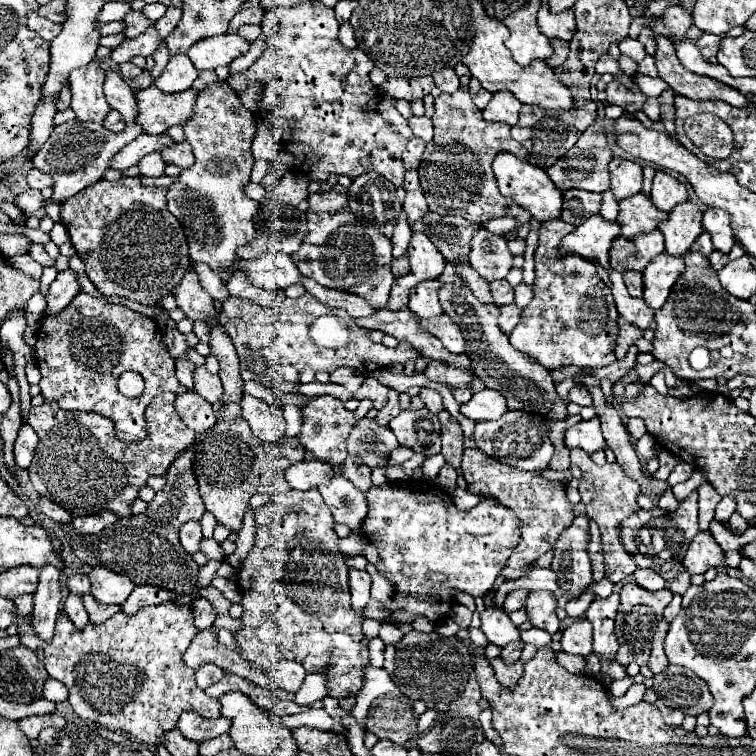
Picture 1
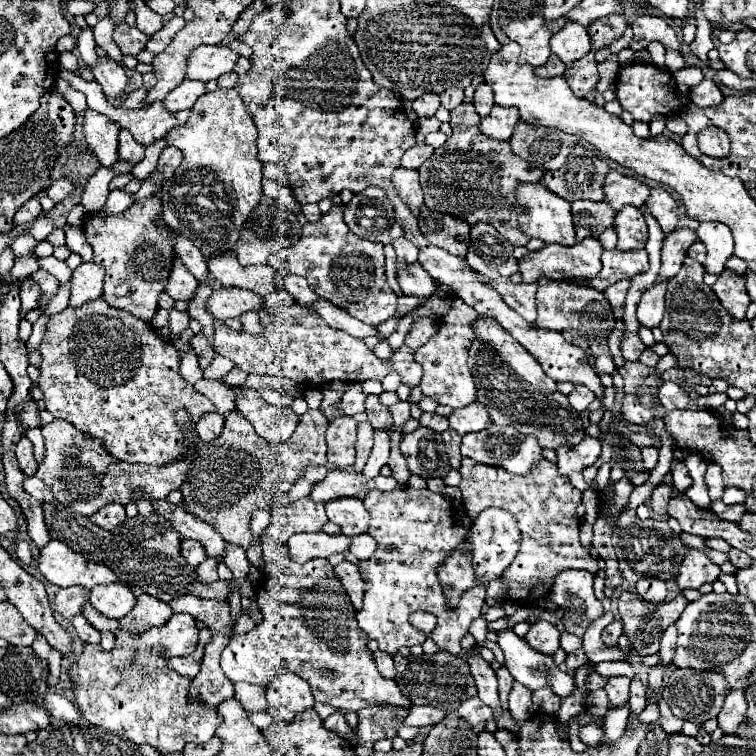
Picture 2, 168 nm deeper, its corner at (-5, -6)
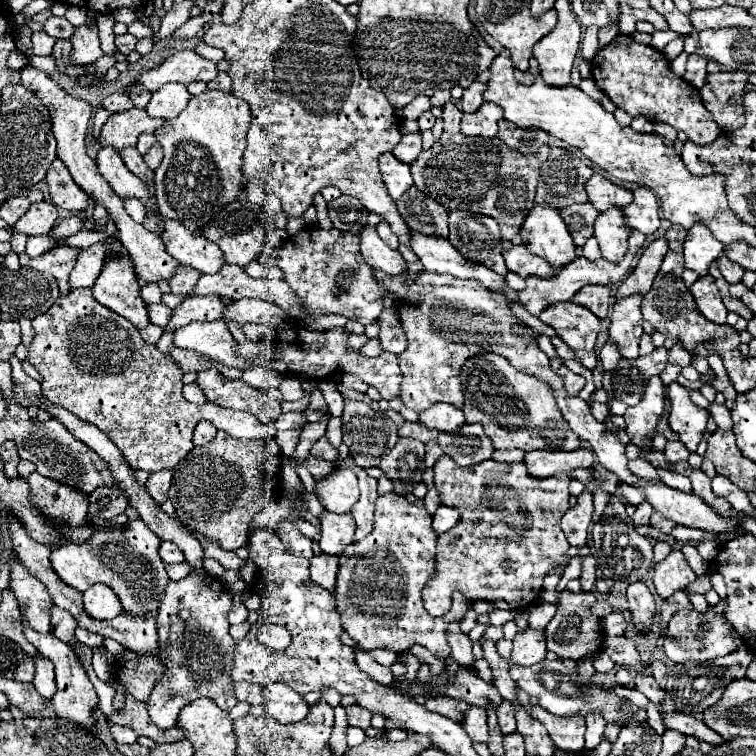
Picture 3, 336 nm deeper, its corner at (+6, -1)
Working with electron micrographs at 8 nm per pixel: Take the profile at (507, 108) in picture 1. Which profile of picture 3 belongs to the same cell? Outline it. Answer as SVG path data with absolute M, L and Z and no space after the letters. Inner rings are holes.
M484 102L480 110L462 116L462 132L468 136L496 136L498 120L504 118L504 112L494 102Z

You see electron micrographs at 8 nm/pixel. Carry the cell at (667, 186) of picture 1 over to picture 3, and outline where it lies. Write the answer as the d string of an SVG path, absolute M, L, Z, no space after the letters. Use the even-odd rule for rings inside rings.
M640 186L634 190L634 200L624 208L628 226L650 236L660 226L660 206L652 190Z

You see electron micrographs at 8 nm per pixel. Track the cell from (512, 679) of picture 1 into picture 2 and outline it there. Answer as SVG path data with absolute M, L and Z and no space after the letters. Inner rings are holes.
M517 681L513 683L511 695L509 695L509 713L511 713L511 719L515 723L523 723L523 721L531 719L531 715L533 715L533 711L531 711L531 691Z

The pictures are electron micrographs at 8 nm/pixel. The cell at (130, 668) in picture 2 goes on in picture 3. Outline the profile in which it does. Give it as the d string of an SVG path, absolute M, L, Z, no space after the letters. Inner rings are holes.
M114 672L114 678L110 678L106 682L108 686L112 686L114 690L122 688L124 690L124 708L122 710L116 710L114 716L108 718L110 724L118 724L118 726L126 726L126 728L132 728L138 736L148 736L152 738L156 744L168 744L168 742L176 742L176 740L182 740L186 738L184 730L176 724L168 730L160 730L148 716L148 710L146 710L146 702L140 702L136 700L128 690L126 686L118 680L118 674Z

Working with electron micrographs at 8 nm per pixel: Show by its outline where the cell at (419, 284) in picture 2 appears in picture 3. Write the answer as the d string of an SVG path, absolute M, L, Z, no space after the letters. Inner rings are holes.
M374 228L360 232L360 252L364 260L374 268L390 276L402 276L406 272L406 260L398 250L392 250Z

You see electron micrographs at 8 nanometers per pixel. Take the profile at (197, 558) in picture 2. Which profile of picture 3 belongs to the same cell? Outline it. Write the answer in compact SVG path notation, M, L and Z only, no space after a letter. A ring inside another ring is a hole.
M162 542L160 544L160 558L166 562L166 564L178 564L178 562L184 562L184 554L180 552L180 548L172 542Z

